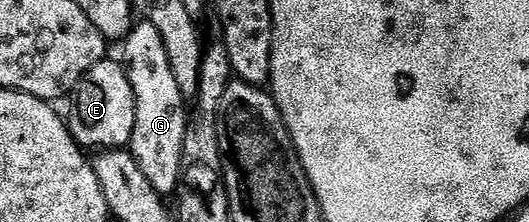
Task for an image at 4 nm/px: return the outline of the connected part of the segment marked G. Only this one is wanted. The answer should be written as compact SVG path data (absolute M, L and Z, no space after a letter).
M139 21L126 35L124 45L126 75L132 84L136 104L136 124L132 128L128 149L136 164L140 164L140 172L144 172L148 184L152 184L158 194L170 196L179 189L182 181L182 153L188 125L188 102L182 97L180 84L176 84L172 77L172 68L168 68L168 52L164 52L160 32L156 32L150 22Z

